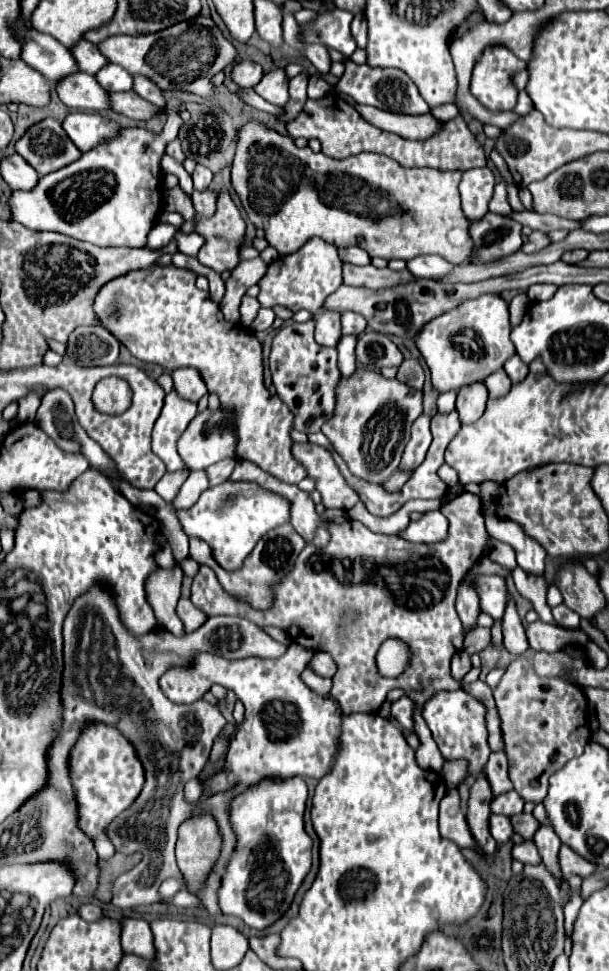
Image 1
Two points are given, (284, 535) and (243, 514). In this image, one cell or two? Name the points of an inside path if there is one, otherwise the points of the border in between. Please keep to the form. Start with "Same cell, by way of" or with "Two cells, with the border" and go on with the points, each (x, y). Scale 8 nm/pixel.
Two cells, with the border (234, 571), (240, 570), (240, 567), (243, 567), (247, 556), (249, 556), (257, 542), (268, 531), (290, 523)

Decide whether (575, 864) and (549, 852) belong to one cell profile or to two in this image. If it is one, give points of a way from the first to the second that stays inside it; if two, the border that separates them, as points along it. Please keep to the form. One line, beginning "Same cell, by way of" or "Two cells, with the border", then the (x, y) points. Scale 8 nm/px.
Two cells, with the border (562, 844), (561, 851), (559, 852), (560, 871), (563, 871), (564, 877), (566, 878)

